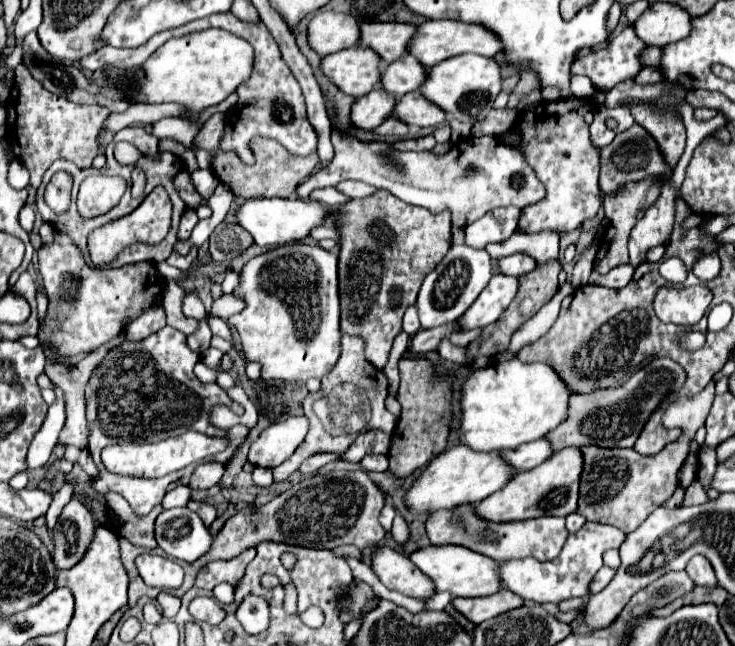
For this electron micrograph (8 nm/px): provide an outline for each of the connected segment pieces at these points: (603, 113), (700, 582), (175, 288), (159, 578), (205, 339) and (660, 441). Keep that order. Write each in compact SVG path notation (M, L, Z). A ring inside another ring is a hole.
M597 108L593 122L589 124L591 140L597 148L603 148L613 142L617 132L627 130L633 124L633 116L627 108Z
M695 556L693 560L689 560L689 564L687 564L687 574L689 574L689 578L691 578L697 586L707 586L707 588L711 588L711 586L717 584L713 566L711 566L709 560L705 560L703 556Z
M167 280L166 288L163 292L162 307L169 326L181 330L183 334L191 334L195 330L195 320L183 316L181 307L184 295L184 290L176 282Z
M141 554L137 560L138 572L145 580L151 580L147 584L151 586L163 586L163 588L179 588L183 584L183 568L166 558Z
M203 318L203 320L199 320L199 322L201 322L199 328L197 328L191 336L187 336L187 340L189 340L189 346L191 346L195 352L203 354L203 352L209 348L211 330L209 330L209 324L207 324L207 318Z
M653 412L647 420L647 424L643 426L637 442L635 442L635 450L639 454L645 454L645 456L653 456L657 452L661 452L667 444L679 440L682 430L679 428L666 429L660 422L661 412Z

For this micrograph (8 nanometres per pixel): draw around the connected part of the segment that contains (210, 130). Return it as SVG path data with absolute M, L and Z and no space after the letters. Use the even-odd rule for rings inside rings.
M216 113L205 122L203 130L199 130L199 134L195 136L193 144L205 150L217 150L217 142L221 140L225 128L225 114Z

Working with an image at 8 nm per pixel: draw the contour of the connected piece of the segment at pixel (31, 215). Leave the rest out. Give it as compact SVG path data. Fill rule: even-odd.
M25 206L23 212L21 212L21 216L19 216L19 224L21 224L21 228L27 230L27 232L31 232L31 228L33 228L33 220L35 220L35 210L33 210L31 206Z

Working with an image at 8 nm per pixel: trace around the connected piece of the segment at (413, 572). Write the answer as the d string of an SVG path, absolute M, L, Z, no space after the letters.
M381 546L371 556L371 570L391 590L413 598L427 598L433 594L433 586L425 580L425 574L399 550Z

